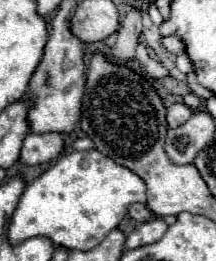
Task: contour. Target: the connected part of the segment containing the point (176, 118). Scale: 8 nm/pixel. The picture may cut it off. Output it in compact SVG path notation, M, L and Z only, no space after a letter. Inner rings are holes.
M173 104L167 108L167 124L169 128L177 128L177 126L183 126L189 118L191 118L193 110L187 108L185 104Z

